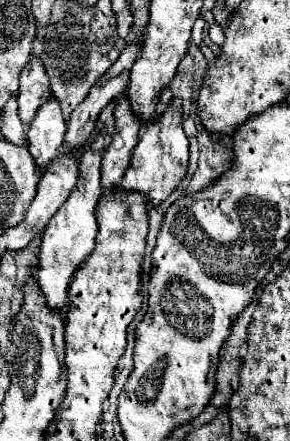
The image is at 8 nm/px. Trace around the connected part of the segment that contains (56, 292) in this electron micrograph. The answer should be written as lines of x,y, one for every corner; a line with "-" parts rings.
102,140
94,142
88,150
82,152
78,160
78,182
68,194
66,202
56,210
56,214
50,218
46,232
42,236
40,244
40,256
38,256
38,284
46,296
46,302
50,308
66,310
68,306
68,284
80,264
86,260
86,256
94,248
94,238
98,232
94,208
102,194
102,180
100,180
100,162
102,162

